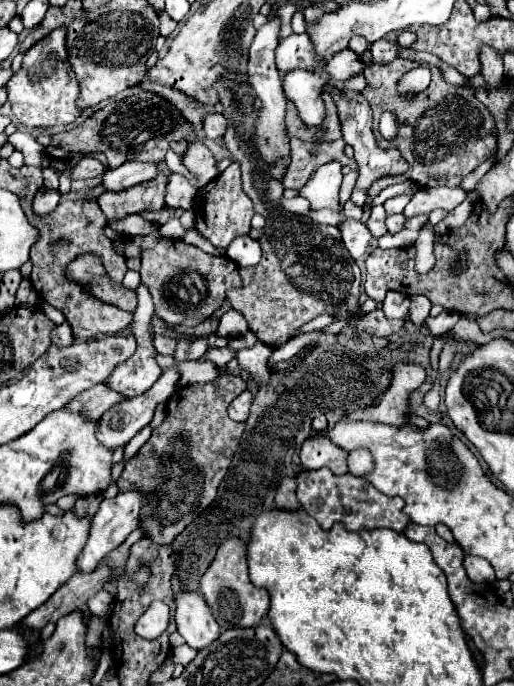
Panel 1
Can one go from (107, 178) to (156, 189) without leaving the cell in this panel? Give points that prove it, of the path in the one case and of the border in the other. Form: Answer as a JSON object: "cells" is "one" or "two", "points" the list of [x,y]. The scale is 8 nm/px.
{"cells":"two","points":[[105,192],[120,192],[128,187],[132,187],[132,185],[144,184],[144,181],[152,180],[158,172],[156,164]]}

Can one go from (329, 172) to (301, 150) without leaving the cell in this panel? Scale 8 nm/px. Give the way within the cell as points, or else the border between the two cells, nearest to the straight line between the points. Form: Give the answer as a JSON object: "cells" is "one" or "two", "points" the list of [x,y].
{"cells":"two","points":[[298,190],[303,188],[312,176],[312,173],[316,172],[316,169],[319,169],[324,163],[338,160],[344,167]]}

